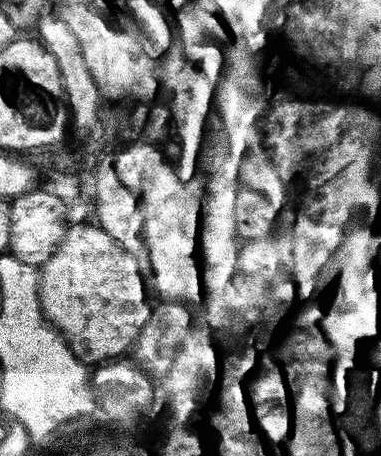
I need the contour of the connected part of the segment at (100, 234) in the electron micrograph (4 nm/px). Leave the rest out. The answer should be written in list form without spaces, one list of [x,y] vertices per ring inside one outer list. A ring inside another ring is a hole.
[[[98,224],[68,225],[53,256],[42,263],[39,293],[43,313],[51,325],[87,364],[122,359],[135,345],[153,309],[152,303],[147,303],[149,287],[137,268],[137,260]]]

